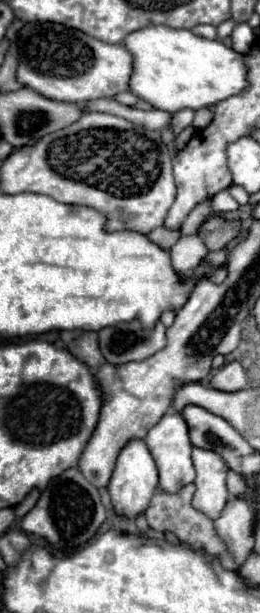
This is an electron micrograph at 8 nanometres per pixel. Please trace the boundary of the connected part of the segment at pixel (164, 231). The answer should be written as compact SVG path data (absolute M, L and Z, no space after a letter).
M160 226L160 228L154 228L152 232L150 232L150 240L152 242L156 242L158 246L162 246L162 248L170 248L170 246L174 246L174 242L178 242L178 238L180 238L180 228L178 230L170 230L170 228L166 228L166 226Z

